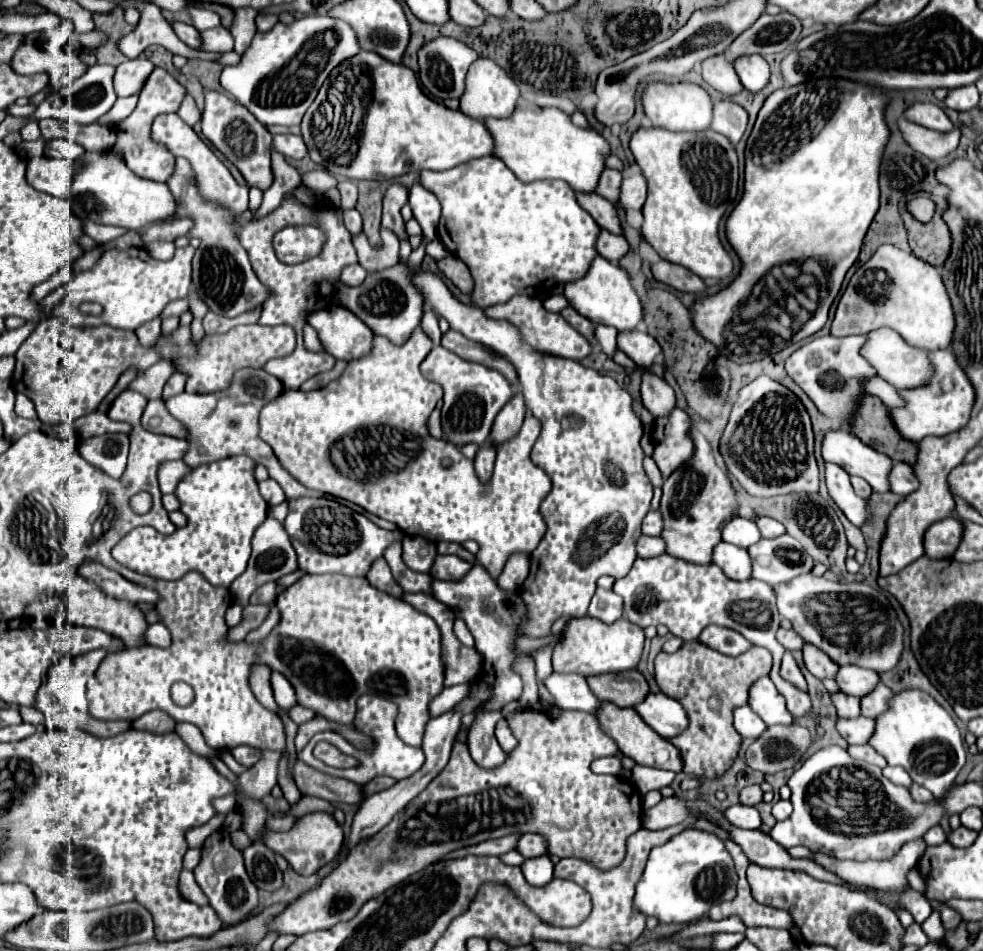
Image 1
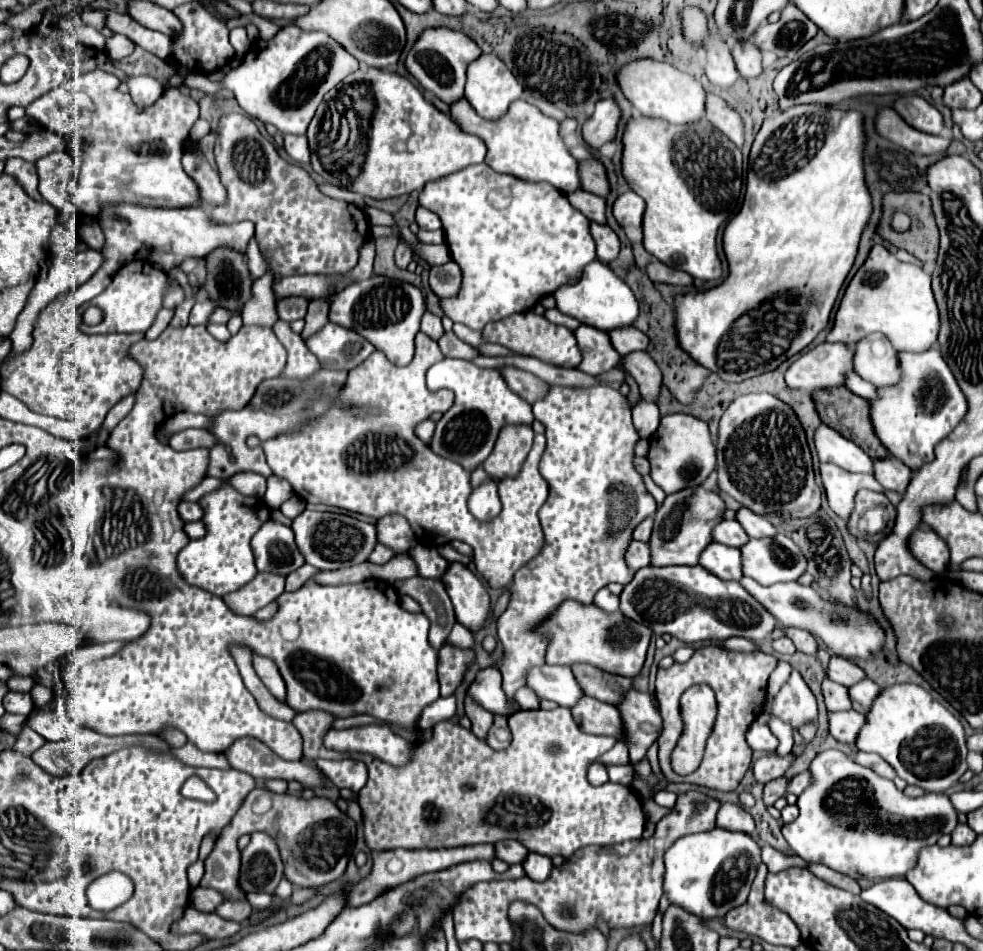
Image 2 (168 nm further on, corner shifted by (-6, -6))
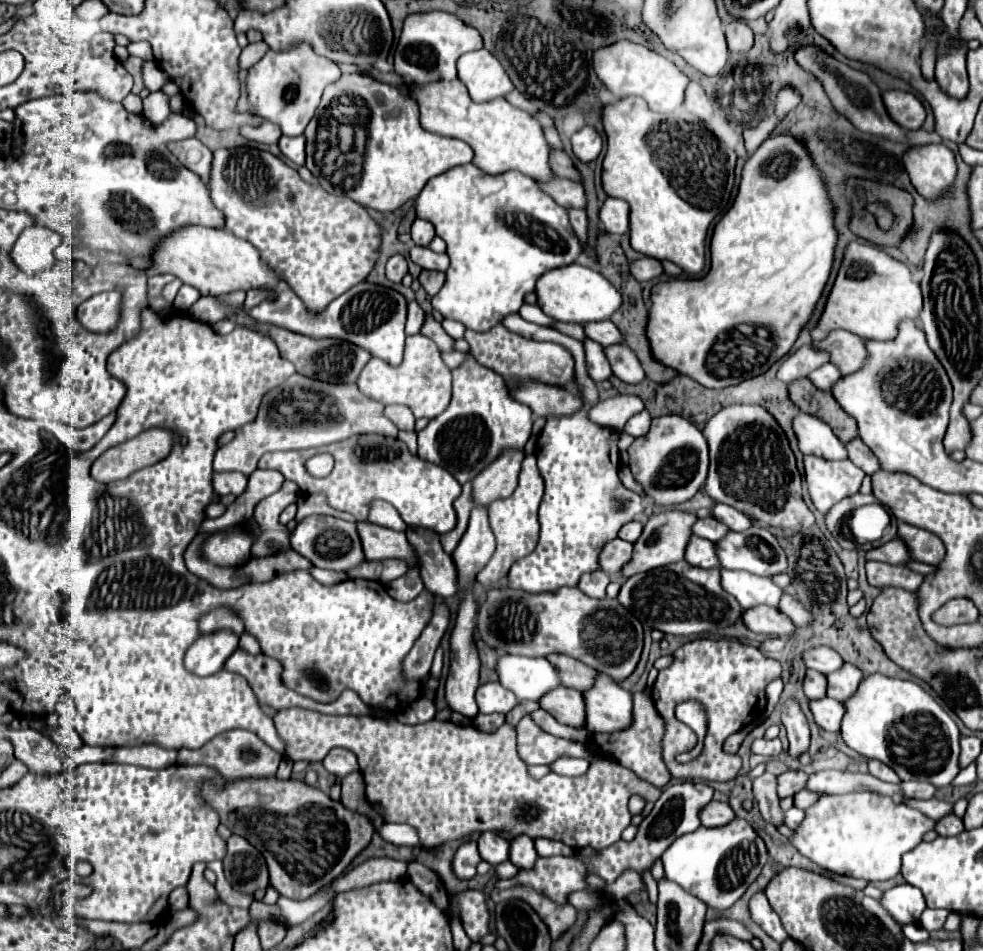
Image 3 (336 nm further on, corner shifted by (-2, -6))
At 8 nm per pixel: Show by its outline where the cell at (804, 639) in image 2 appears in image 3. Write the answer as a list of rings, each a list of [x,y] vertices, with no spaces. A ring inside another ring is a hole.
[[[760,604],[754,608],[748,608],[742,612],[742,622],[748,630],[756,634],[766,634],[766,636],[790,636],[794,632],[792,620],[782,614],[778,608]]]

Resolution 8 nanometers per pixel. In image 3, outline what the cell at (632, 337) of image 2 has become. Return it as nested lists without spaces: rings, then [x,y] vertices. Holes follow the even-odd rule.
[[[602,320],[602,322],[586,322],[584,324],[584,334],[586,338],[598,342],[600,346],[610,346],[610,344],[618,344],[622,342],[622,334],[618,334],[618,328],[610,322],[610,320]]]

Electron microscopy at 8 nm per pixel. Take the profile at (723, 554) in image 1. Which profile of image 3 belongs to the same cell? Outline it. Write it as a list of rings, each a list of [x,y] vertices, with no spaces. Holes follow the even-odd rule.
[[[690,536],[684,560],[690,562],[692,566],[700,566],[700,568],[714,568],[714,566],[720,568],[718,558],[714,556],[714,542],[702,540],[698,536]]]

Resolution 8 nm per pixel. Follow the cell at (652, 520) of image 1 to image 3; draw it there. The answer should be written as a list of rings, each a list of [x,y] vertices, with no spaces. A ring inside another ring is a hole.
[[[632,520],[632,522],[628,522],[626,526],[620,528],[618,538],[628,540],[628,542],[636,542],[640,534],[642,534],[642,522],[640,522],[640,520]]]

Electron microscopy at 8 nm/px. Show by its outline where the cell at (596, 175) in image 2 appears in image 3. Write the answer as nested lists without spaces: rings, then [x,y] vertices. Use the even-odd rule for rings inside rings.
[[[550,148],[550,168],[552,168],[554,174],[560,176],[560,178],[568,178],[568,180],[580,182],[580,174],[578,174],[578,170],[574,168],[570,156],[568,156],[564,150]]]

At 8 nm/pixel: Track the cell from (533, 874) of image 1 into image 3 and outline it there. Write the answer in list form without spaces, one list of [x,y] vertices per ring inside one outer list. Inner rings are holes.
[[[516,836],[514,840],[510,840],[510,862],[514,862],[514,866],[530,870],[530,866],[534,866],[534,858],[536,858],[536,848],[534,848],[534,840],[530,836]]]

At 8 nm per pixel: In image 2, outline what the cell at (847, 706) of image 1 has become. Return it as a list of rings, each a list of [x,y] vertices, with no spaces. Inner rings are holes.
[[[828,678],[822,682],[822,692],[824,692],[824,700],[826,700],[826,708],[830,712],[844,712],[844,710],[852,710],[852,702],[850,702],[850,694],[844,686],[838,686],[836,682],[830,682]]]

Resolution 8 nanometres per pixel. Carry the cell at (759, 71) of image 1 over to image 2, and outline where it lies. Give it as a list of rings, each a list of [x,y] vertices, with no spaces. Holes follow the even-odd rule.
[[[750,40],[738,42],[732,48],[732,56],[742,78],[758,78],[762,74],[762,54]]]

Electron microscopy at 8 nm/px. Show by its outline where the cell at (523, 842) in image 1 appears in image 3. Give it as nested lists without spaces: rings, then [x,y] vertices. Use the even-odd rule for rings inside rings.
[[[494,832],[480,834],[478,850],[480,850],[482,860],[486,860],[492,866],[498,866],[508,860],[508,840],[504,840],[502,836],[498,836]]]

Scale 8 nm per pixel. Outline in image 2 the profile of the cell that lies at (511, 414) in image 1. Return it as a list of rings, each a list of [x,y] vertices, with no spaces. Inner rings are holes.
[[[508,424],[500,430],[496,446],[492,454],[484,460],[484,470],[490,478],[506,478],[516,476],[522,462],[526,460],[532,448],[534,430],[528,424]]]

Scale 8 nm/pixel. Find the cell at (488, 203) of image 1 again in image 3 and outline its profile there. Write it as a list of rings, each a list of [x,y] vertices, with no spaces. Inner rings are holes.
[[[474,164],[456,166],[432,178],[424,186],[420,196],[416,198],[416,216],[434,224],[436,234],[446,242],[446,254],[450,256],[446,282],[432,298],[432,306],[440,310],[444,318],[458,320],[466,328],[476,332],[486,332],[496,326],[506,314],[518,312],[524,304],[524,294],[534,290],[536,280],[544,272],[572,264],[582,252],[576,234],[572,230],[568,232],[566,210],[558,206],[552,198],[548,198],[548,194],[542,194],[542,190],[538,190],[538,184],[530,176],[514,170],[504,172],[502,190],[494,190],[486,174]],[[508,216],[514,216],[514,220],[508,222]]]

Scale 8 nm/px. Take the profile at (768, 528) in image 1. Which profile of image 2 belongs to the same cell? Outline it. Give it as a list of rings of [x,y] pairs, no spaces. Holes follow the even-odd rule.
[[[748,508],[738,510],[738,522],[746,530],[746,534],[750,534],[750,538],[772,538],[778,534],[778,530],[770,524],[768,518],[758,516]]]

